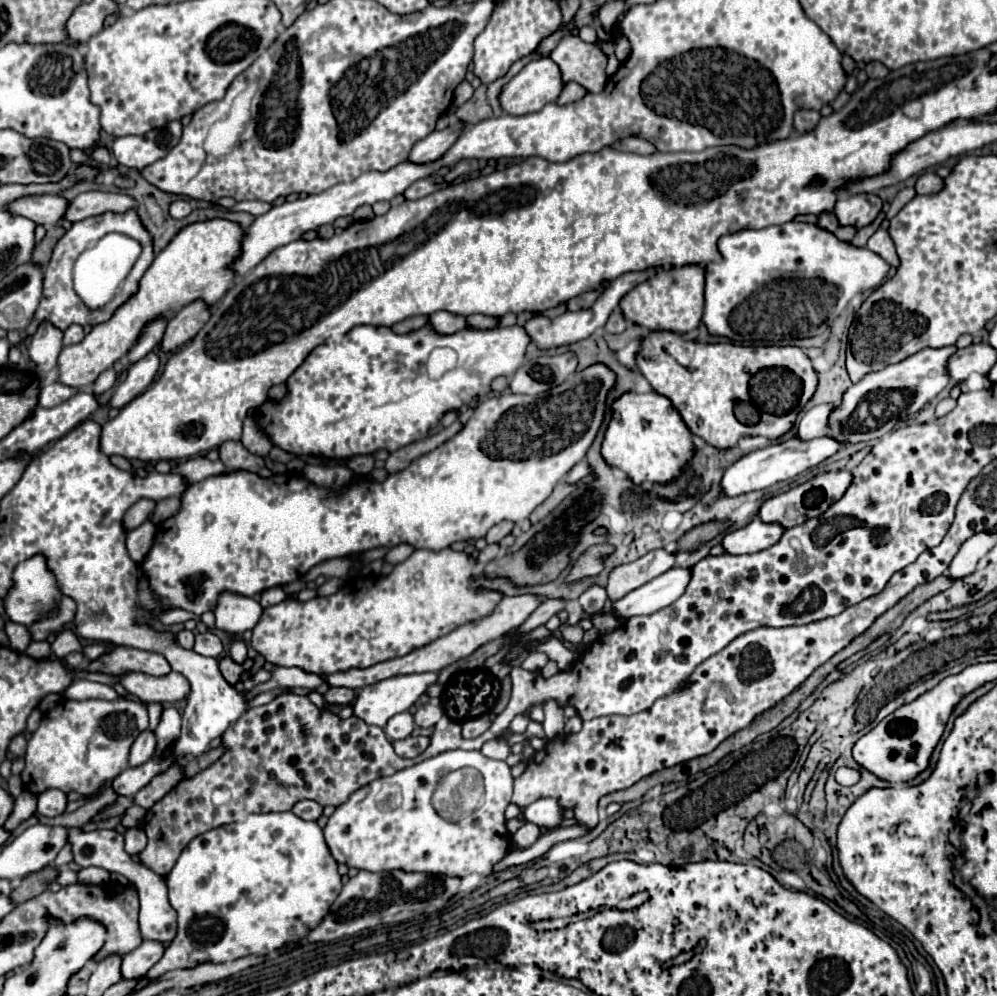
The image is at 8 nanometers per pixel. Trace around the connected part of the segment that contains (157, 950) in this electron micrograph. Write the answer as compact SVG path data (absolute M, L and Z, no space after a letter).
M144 940L136 950L128 952L122 960L122 978L134 980L144 976L160 958L164 952L164 944L158 944L156 940Z

